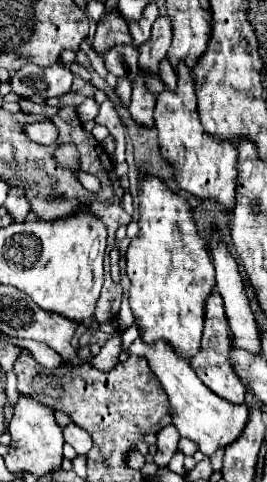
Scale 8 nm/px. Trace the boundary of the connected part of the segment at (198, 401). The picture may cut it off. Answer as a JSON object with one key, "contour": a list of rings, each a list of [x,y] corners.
{"contour":[[[137,339],[129,353],[122,352],[119,356],[120,362],[125,362],[131,353],[137,353],[149,361],[149,367],[153,369],[155,377],[161,381],[163,391],[169,397],[169,411],[173,415],[173,425],[181,433],[181,437],[187,437],[197,443],[199,451],[205,457],[211,457],[219,447],[231,445],[245,429],[249,421],[249,407],[247,405],[233,405],[225,399],[217,397],[211,389],[207,389],[201,379],[193,373],[189,361],[177,357],[169,345],[163,345],[163,341],[157,341],[157,345],[145,345],[141,339]]]}

